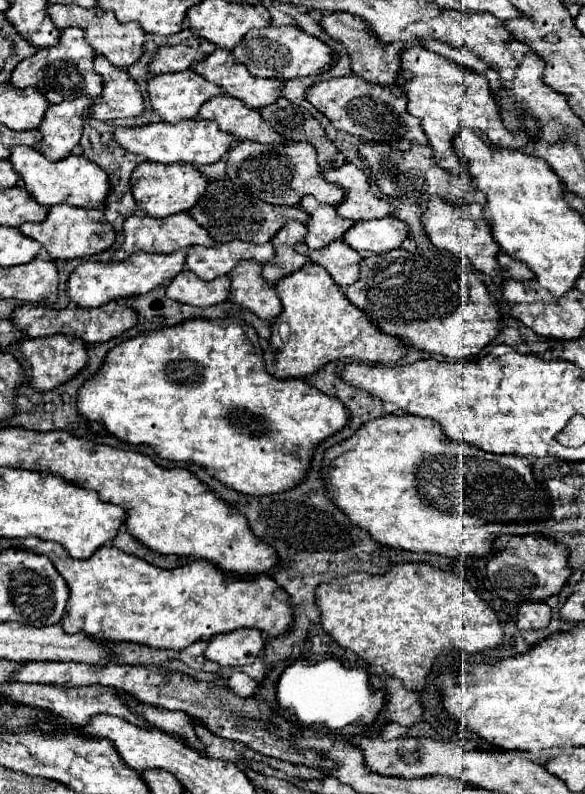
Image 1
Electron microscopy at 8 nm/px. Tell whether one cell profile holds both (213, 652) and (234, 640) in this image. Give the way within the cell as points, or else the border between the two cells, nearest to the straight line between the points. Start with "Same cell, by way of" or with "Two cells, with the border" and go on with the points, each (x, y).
Same cell, by way of (221, 646)

